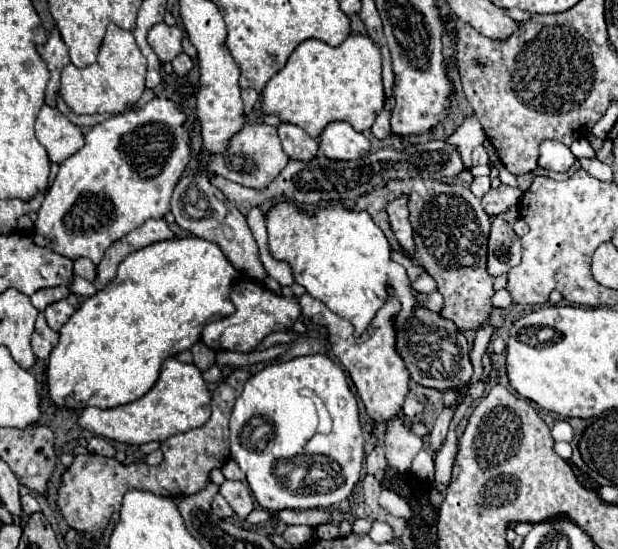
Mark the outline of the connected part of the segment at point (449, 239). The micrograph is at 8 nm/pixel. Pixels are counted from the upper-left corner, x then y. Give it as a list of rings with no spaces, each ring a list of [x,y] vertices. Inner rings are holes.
[[[418,178],[387,182],[382,188],[376,188],[373,192],[361,196],[353,210],[369,212],[373,222],[387,236],[391,248],[401,254],[405,252],[395,234],[391,232],[385,210],[385,206],[399,196],[407,196],[407,206],[411,212],[409,222],[413,226],[413,240],[415,240],[413,260],[421,264],[435,278],[437,290],[445,298],[441,314],[453,320],[461,330],[481,328],[489,318],[489,314],[493,312],[491,298],[495,294],[493,276],[489,276],[487,272],[487,238],[491,222],[483,212],[481,200],[473,196],[473,192],[467,186]]]

